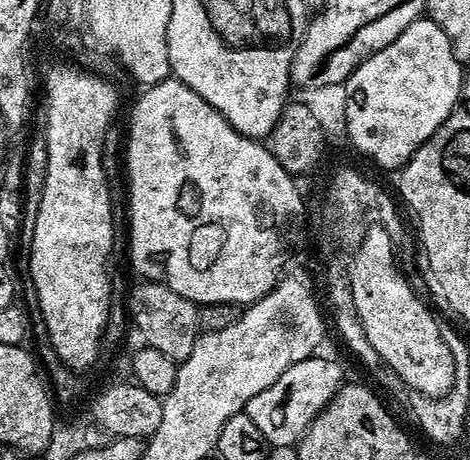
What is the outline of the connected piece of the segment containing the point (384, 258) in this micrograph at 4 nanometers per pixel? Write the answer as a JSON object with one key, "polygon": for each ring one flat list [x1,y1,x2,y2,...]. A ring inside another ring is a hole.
{"polygon":[[371,230,367,236,367,241,364,243,363,250,358,250,359,257,350,261,350,278,351,278,351,299,353,300,353,308,357,312,359,317,359,323,361,328,365,328,365,336,369,340,369,344,373,344,373,348,377,352,379,357,379,362,382,365,387,365,405,385,408,386,407,390,414,392,416,394,424,394,429,397,441,397,442,394,449,392,450,386,454,384,454,362,453,356,450,354,448,344,445,344,445,340,442,339,441,332,439,331,439,322,437,318,427,311,427,306,422,302,421,299,415,295,415,290,410,286,409,283,403,279,403,274,401,271,395,267,395,254,396,251,387,242,387,235,383,234,382,230]]}

